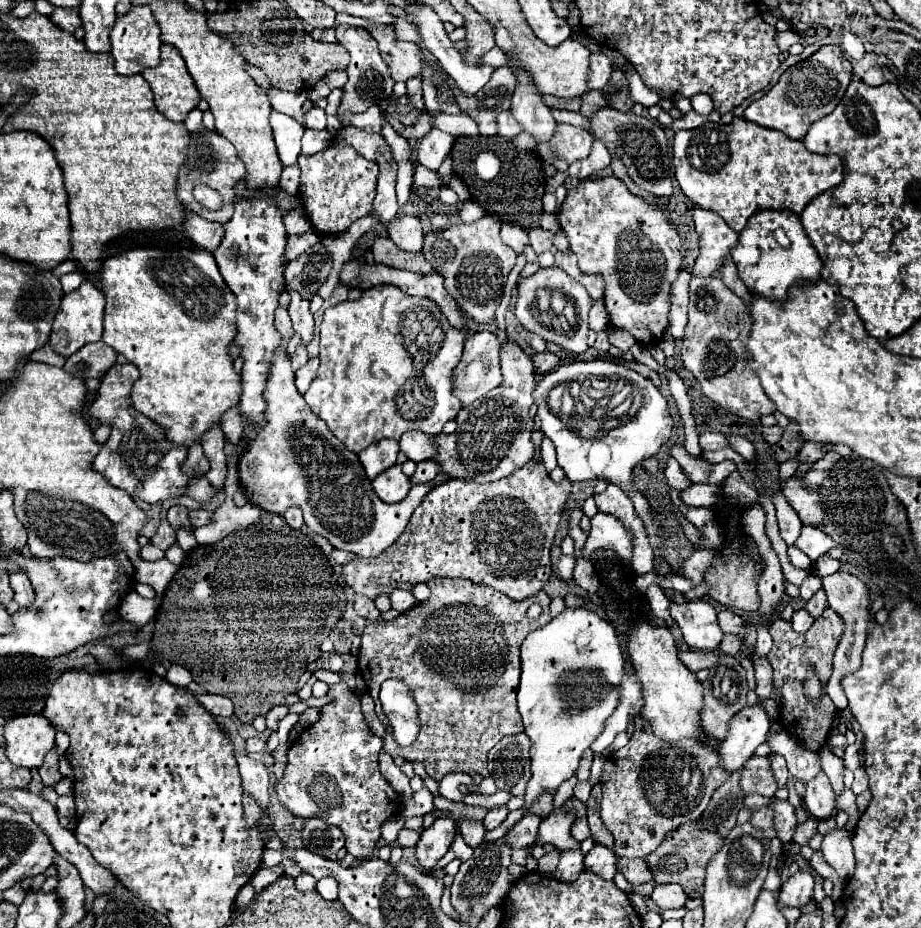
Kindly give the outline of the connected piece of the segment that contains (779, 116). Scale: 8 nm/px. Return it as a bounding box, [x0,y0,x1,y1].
[743,46,851,140]

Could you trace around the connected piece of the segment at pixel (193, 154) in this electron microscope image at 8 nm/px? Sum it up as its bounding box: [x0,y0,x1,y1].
[177,130,245,222]

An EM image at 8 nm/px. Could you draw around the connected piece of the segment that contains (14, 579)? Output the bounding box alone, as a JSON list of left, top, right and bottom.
[11,572,33,606]

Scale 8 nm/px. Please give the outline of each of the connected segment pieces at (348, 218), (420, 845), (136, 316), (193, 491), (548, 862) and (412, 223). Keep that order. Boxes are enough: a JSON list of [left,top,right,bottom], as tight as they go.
[[297,144,379,234],[417,816,457,872],[99,248,241,446],[187,476,221,502],[539,852,559,874],[387,218,423,254]]

